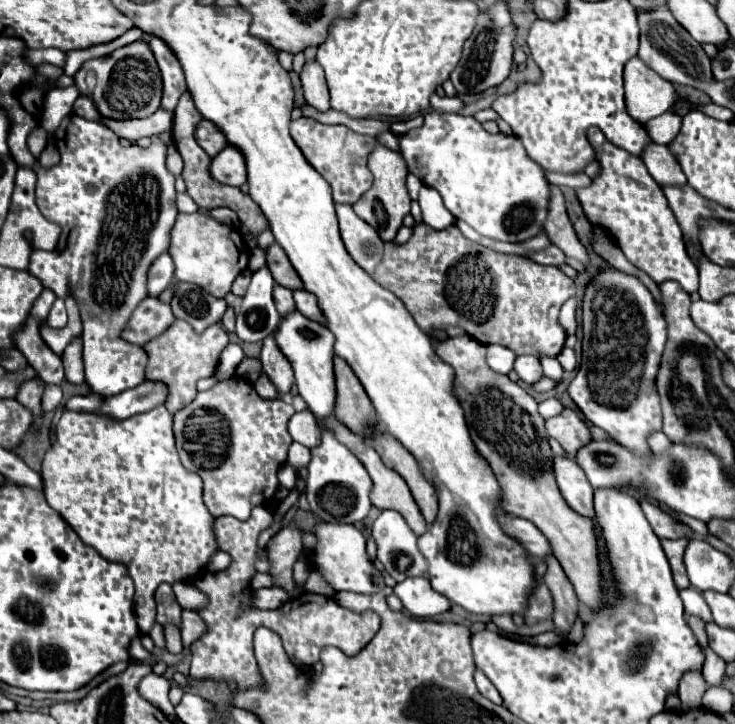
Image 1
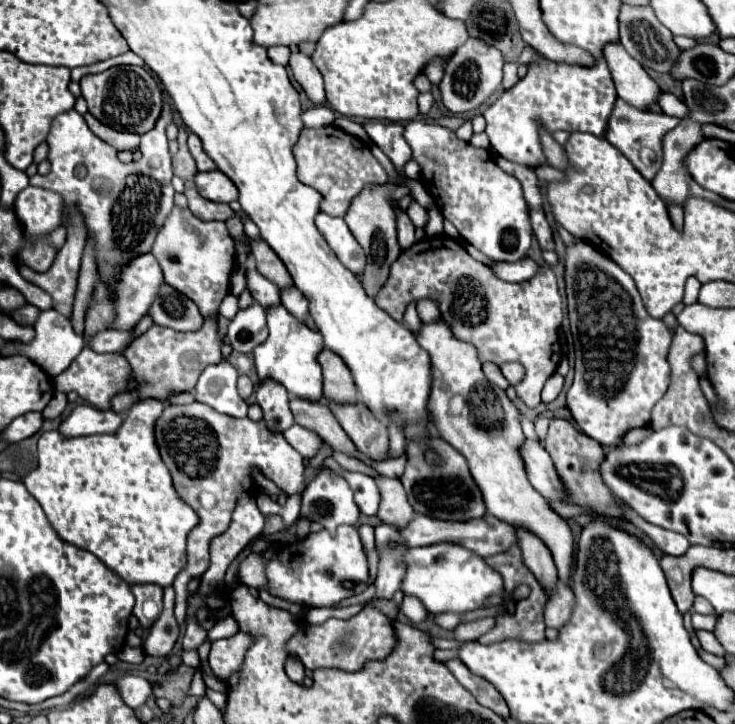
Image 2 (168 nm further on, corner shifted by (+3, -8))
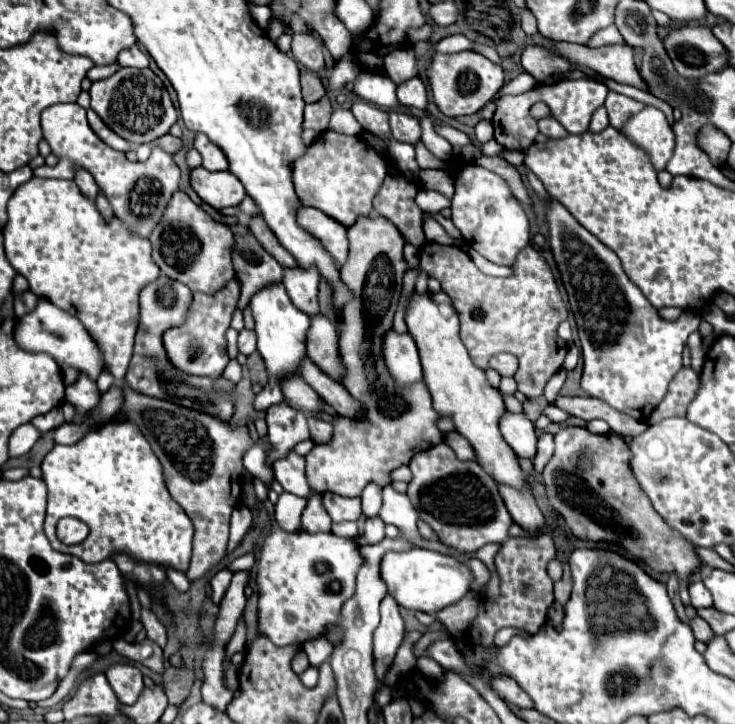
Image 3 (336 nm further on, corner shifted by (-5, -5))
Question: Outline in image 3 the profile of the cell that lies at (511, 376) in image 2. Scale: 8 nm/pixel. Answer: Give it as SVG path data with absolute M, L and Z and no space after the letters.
M510 353L494 355L494 359L490 359L490 367L496 369L502 377L514 377L514 373L518 371L518 357Z

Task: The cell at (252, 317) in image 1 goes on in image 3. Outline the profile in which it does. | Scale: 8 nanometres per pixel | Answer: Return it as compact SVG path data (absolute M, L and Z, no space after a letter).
M242 329L240 337L238 337L238 351L244 355L250 355L256 351L256 331L254 329Z

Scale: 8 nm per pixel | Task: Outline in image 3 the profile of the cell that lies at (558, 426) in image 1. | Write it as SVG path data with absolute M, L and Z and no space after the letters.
M572 425L562 427L554 439L556 449L542 475L550 505L566 519L572 535L622 545L628 551L628 557L644 561L658 573L676 571L682 579L682 603L686 605L688 613L692 613L686 581L688 575L700 567L700 561L694 555L694 545L686 537L676 535L676 531L660 519L650 499L634 481L628 467L630 451L624 439L614 433L594 435L584 427Z

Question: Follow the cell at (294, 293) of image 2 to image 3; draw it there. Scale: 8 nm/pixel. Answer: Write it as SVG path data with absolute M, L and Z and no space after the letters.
M300 267L294 269L284 269L284 279L282 279L292 303L304 311L308 317L314 317L320 313L318 309L318 283L320 275L310 267L310 271L302 271Z

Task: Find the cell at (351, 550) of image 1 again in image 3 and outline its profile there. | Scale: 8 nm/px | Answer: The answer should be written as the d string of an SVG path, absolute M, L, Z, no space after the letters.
M276 523L272 525L268 537L264 539L264 545L262 545L262 553L260 553L260 561L258 561L258 573L256 573L256 583L258 583L258 627L264 635L268 635L272 639L274 645L278 647L284 647L284 645L290 645L290 643L304 643L308 639L314 639L318 635L324 635L324 625L326 623L338 623L340 619L340 607L342 603L354 595L354 587L356 587L356 573L358 569L362 567L364 559L362 559L362 553L360 553L360 545L358 545L358 539L356 537L338 537L334 533L316 533L316 535L310 535L306 531L294 531L294 533L286 533L282 531Z

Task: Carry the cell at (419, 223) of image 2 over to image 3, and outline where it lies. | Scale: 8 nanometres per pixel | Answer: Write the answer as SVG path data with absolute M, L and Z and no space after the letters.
M426 217L424 221L424 235L428 241L436 241L436 243L454 243L446 231L442 229L442 225L434 219L434 217Z

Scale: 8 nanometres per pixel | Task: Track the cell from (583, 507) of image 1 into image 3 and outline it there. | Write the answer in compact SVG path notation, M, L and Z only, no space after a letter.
M506 413L500 421L500 431L518 457L530 461L534 459L538 451L538 437L536 437L536 427L528 417Z

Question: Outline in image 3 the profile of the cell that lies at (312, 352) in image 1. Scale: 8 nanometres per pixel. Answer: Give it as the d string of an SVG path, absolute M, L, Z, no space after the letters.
M282 283L260 289L250 299L250 307L252 307L252 313L254 313L254 321L256 321L256 331L258 331L258 351L264 357L266 371L268 371L268 383L256 395L254 407L260 409L260 411L266 411L270 405L280 403L284 399L282 389L280 389L282 381L286 381L294 375L300 375L302 361L308 357L308 353L306 353L306 333L310 329L310 317L304 315L302 311L298 311L290 303L290 297L286 295L286 289L282 287Z

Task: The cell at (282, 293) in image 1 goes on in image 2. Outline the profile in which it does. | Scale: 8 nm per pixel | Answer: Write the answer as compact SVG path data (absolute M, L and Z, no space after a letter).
M250 268L246 272L246 286L248 286L252 298L260 306L270 308L270 306L278 306L280 304L280 288L270 284L256 268Z

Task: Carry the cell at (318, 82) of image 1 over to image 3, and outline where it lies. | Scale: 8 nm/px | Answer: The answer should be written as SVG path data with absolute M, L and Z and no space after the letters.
M294 35L292 37L292 57L304 65L312 73L322 73L324 71L324 55L310 35Z

